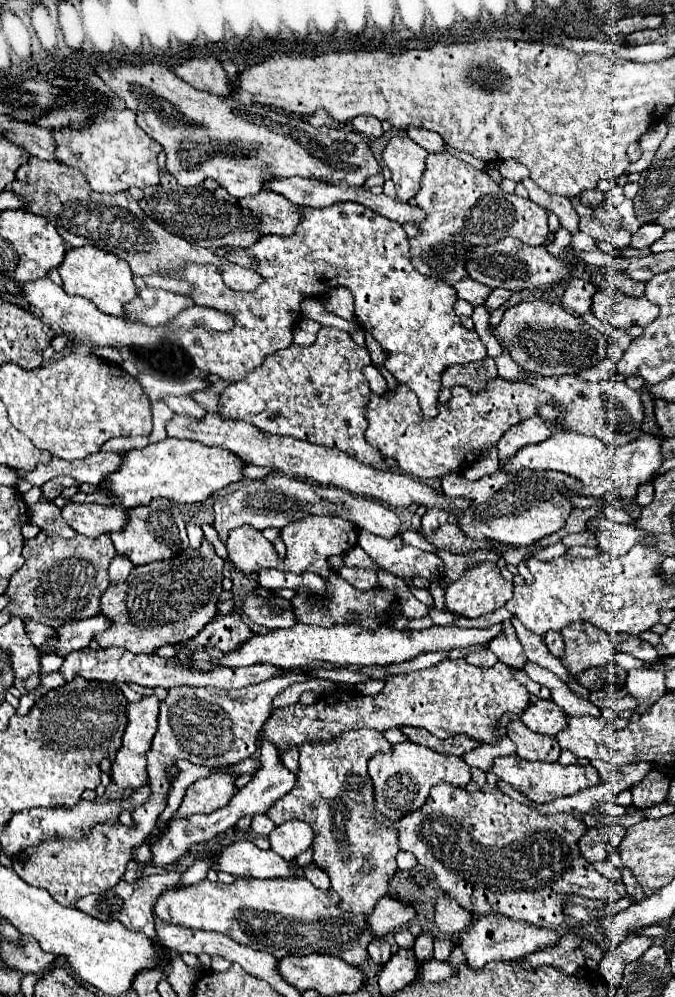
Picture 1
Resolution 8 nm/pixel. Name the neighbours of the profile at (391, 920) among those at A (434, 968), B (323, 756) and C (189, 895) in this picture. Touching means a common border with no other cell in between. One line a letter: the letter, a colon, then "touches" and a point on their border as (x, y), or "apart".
A: apart
B: touches (376, 903)
C: touches (369, 926)

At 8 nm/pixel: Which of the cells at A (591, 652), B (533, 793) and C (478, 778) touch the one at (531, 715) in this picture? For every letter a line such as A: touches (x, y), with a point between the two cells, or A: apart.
A: apart
B: apart
C: apart

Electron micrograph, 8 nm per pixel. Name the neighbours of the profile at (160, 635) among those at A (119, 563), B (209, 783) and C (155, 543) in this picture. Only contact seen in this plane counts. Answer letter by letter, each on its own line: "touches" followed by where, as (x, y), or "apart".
A: touches (123, 580)
B: apart
C: touches (161, 560)

